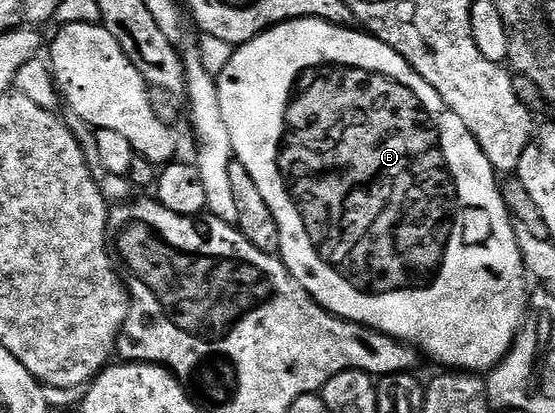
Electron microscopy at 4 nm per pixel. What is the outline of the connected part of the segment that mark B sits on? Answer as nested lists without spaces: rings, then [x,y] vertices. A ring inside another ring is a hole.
[[[293,19],[290,23],[281,23],[278,27],[270,27],[261,35],[255,36],[250,43],[240,44],[234,50],[231,61],[227,61],[227,65],[220,75],[216,76],[216,81],[217,92],[219,93],[219,109],[223,117],[223,125],[227,129],[227,137],[233,146],[236,162],[241,163],[243,169],[247,169],[247,173],[251,173],[251,181],[255,181],[259,193],[263,193],[263,201],[267,201],[267,209],[271,209],[271,213],[275,217],[275,225],[279,225],[279,245],[281,246],[279,258],[287,270],[295,277],[298,285],[319,306],[325,308],[332,315],[338,315],[346,323],[357,323],[360,327],[370,327],[372,331],[382,331],[391,339],[399,339],[402,343],[407,343],[420,352],[424,358],[426,355],[427,358],[442,363],[442,368],[445,369],[468,371],[470,373],[489,373],[494,370],[493,355],[501,355],[503,358],[507,358],[509,350],[513,347],[513,342],[521,334],[522,329],[518,323],[511,323],[511,313],[524,313],[528,316],[531,311],[531,290],[529,291],[528,285],[525,284],[527,272],[525,263],[521,259],[521,250],[517,244],[518,228],[515,226],[507,205],[503,201],[499,186],[499,175],[498,172],[494,171],[491,161],[487,161],[483,149],[479,149],[475,137],[471,137],[467,125],[463,125],[463,121],[459,121],[459,117],[455,117],[455,113],[443,101],[443,97],[439,97],[439,93],[435,93],[435,89],[431,89],[431,85],[427,85],[427,81],[423,81],[423,77],[419,77],[419,73],[415,73],[415,69],[411,69],[411,65],[407,65],[404,57],[399,53],[395,53],[395,49],[391,49],[391,45],[379,41],[374,35],[368,34],[364,30],[331,25],[322,19]]]

